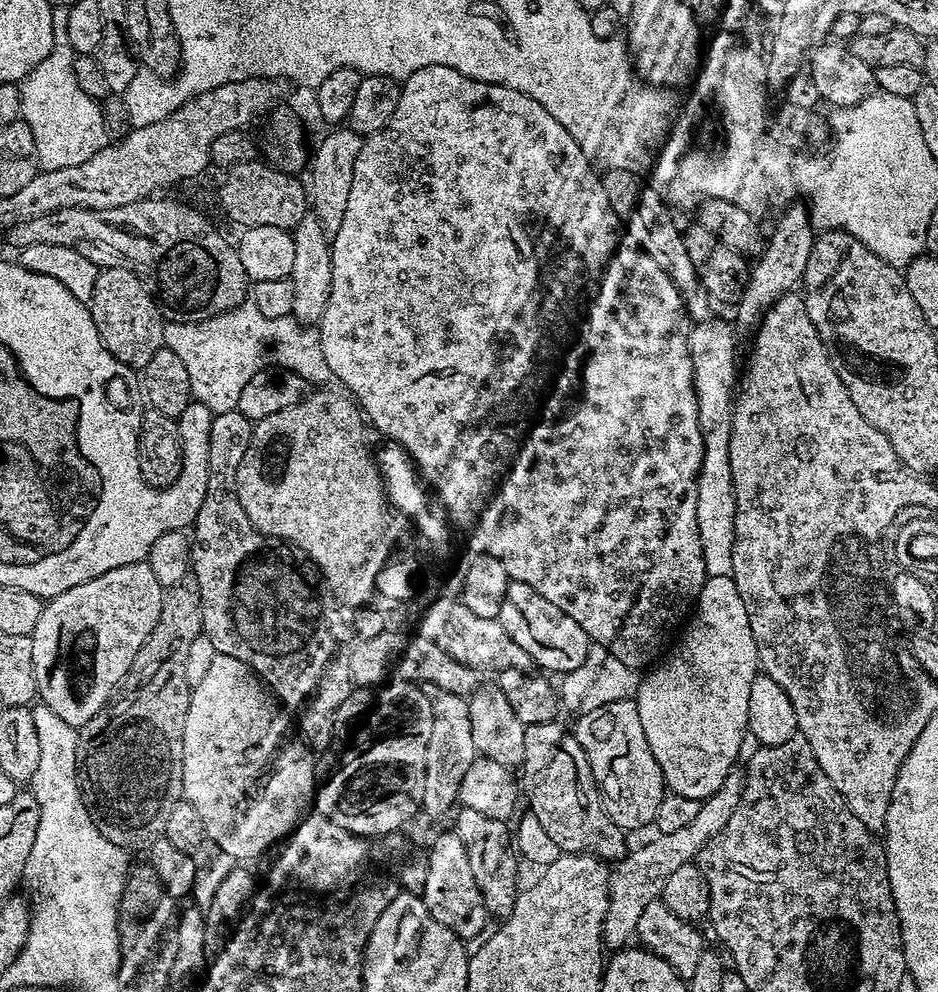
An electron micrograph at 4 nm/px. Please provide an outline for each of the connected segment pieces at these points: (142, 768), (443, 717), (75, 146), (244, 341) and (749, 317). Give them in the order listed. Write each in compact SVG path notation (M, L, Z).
M189 574L182 578L180 582L174 582L174 586L164 589L162 598L162 610L158 614L158 622L154 630L150 630L150 638L142 642L142 650L134 658L130 670L120 680L120 687L113 695L112 699L105 704L90 722L86 722L78 729L76 734L76 780L80 784L80 797L98 830L110 838L119 848L133 850L132 848L147 849L148 845L161 835L166 826L166 814L170 806L174 806L176 800L182 796L182 754L184 753L184 727L186 726L186 710L190 706L192 693L186 678L186 654L189 653L189 647L196 638L202 635L204 623L202 622L202 598L198 590L198 582L195 576Z
M434 682L421 684L420 689L430 698L430 711L434 713L434 727L430 729L430 742L426 745L426 779L420 805L423 815L438 818L448 811L451 813L452 806L457 805L460 783L478 753L474 746L474 730L470 730L468 700L442 690L442 686L434 686Z
M53 7L52 21L54 22L56 44L52 48L52 53L46 58L42 58L42 62L38 62L38 66L34 66L31 74L24 77L19 85L22 119L25 124L30 126L30 130L34 134L36 163L41 169L62 170L62 166L78 166L78 162L86 162L86 158L90 158L106 143L106 133L99 103L91 100L78 87L78 81L74 78L74 53L66 38L67 17L67 8Z
M245 300L238 308L229 309L225 313L214 315L209 319L196 323L170 320L163 330L164 346L178 355L189 371L193 399L204 408L211 410L213 415L233 412L238 404L243 387L256 374L268 367L285 368L298 374L309 385L328 386L334 377L330 365L326 363L326 354L322 354L320 333L315 327L301 322L295 316L268 318L261 314L252 301Z
M792 202L792 205L780 216L772 236L767 237L763 255L751 265L748 274L748 285L742 298L734 305L736 312L736 328L740 332L755 333L760 319L778 302L778 298L789 295L792 288L801 283L806 274L806 262L810 262L810 250L814 246L816 236L812 226L809 209L803 203Z

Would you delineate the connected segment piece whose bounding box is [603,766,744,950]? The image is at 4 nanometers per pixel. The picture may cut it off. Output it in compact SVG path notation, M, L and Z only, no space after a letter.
M734 766L726 774L719 790L701 803L698 815L687 826L682 826L682 830L674 830L674 834L653 835L653 840L646 841L641 848L636 848L633 852L631 849L621 860L615 861L608 878L608 905L603 935L605 949L623 949L635 937L642 909L661 895L666 878L674 873L678 866L695 861L705 842L718 834L722 826L726 826L726 822L730 822L730 814L734 814L743 789L744 772Z

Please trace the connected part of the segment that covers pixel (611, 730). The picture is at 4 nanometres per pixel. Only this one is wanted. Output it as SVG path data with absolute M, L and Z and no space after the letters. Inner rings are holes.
M635 699L606 702L606 706L598 706L598 710L590 710L579 717L574 725L576 741L582 746L586 758L590 762L590 770L594 774L596 789L600 791L600 800L604 803L606 814L616 825L625 830L644 828L653 823L658 814L658 802L666 794L664 775L650 750L650 742L646 742L646 730L642 730L642 718L638 718L638 706Z

